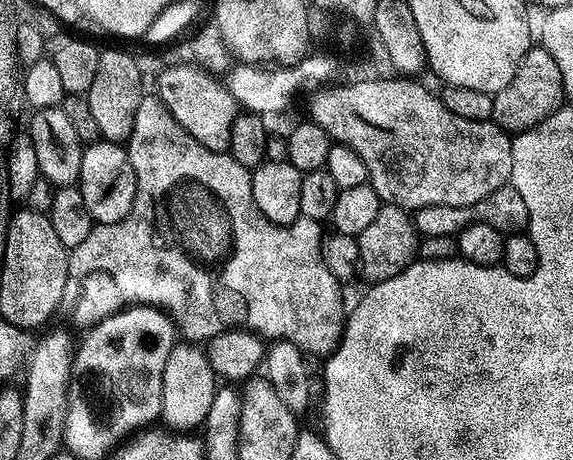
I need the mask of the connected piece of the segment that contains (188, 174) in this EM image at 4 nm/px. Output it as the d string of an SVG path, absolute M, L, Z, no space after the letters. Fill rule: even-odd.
M156 95L142 96L139 111L135 111L135 127L129 136L127 148L131 167L135 167L137 176L137 191L132 211L119 223L94 224L91 235L87 235L87 239L83 239L83 243L79 243L79 247L71 250L69 255L73 313L85 324L85 327L96 325L103 318L110 317L112 313L118 313L120 309L142 303L167 310L176 318L175 323L179 328L180 336L193 343L208 342L209 338L225 333L228 329L251 329L260 333L265 339L290 340L291 343L297 344L305 355L318 353L321 359L328 358L329 354L337 348L337 344L341 341L341 333L345 330L347 305L341 302L342 282L338 281L335 275L331 275L331 271L327 271L327 267L323 263L321 255L322 222L300 216L295 223L290 225L271 223L271 219L267 219L267 215L263 215L263 211L259 211L259 206L255 204L255 195L251 195L252 172L244 169L229 152L211 151L207 147L203 147L203 143L199 143L199 139L187 135L187 131L183 131L183 127L179 127L175 115L171 115L171 111L167 111L161 98Z

